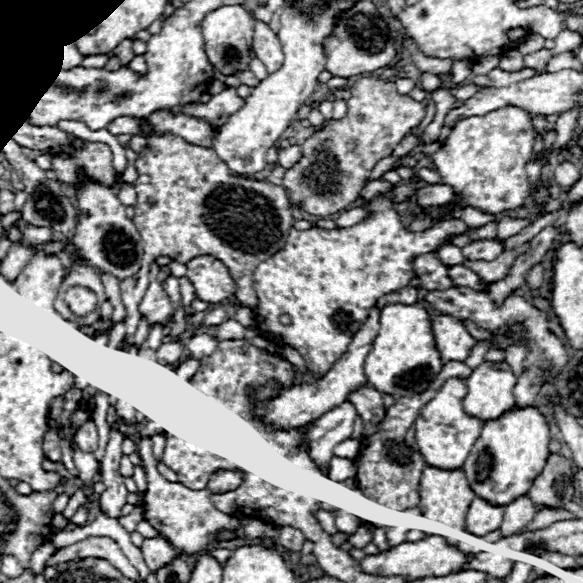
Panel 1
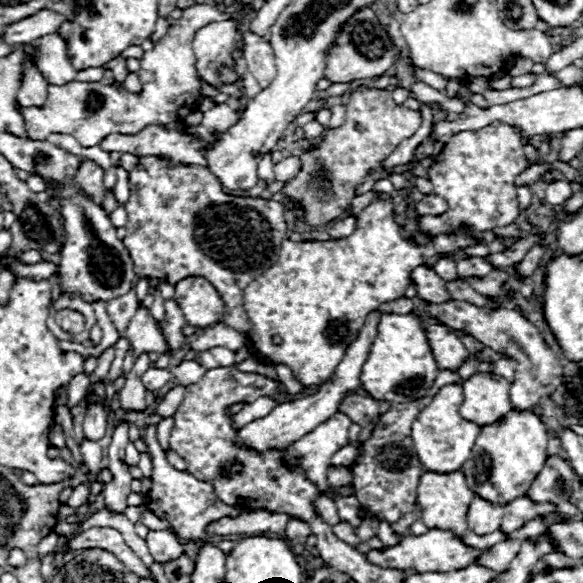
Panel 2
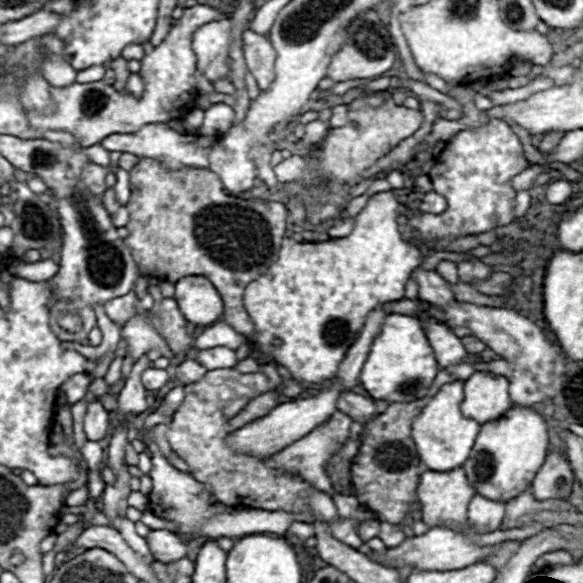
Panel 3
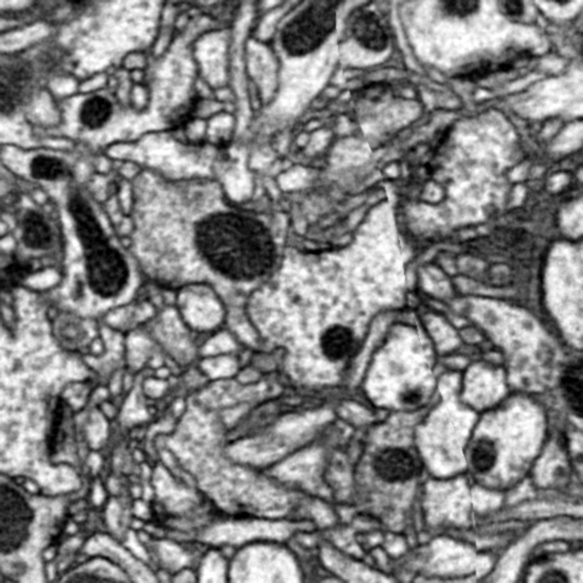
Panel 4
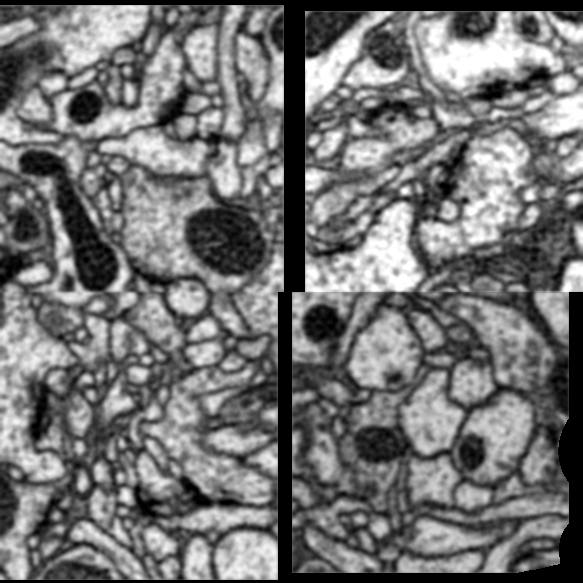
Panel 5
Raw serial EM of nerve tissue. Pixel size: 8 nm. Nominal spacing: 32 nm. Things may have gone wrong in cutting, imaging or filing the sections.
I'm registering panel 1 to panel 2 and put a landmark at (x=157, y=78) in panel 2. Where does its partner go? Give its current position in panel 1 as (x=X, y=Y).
(x=166, y=61)

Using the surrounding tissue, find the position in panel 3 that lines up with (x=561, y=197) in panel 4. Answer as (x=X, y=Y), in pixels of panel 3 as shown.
(x=563, y=206)

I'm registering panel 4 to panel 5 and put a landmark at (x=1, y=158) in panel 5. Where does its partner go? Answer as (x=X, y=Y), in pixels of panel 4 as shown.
(x=11, y=163)

